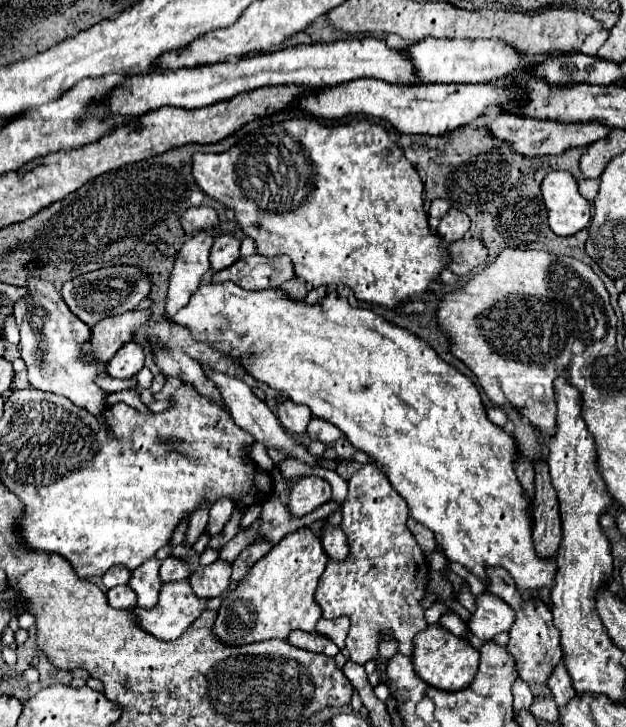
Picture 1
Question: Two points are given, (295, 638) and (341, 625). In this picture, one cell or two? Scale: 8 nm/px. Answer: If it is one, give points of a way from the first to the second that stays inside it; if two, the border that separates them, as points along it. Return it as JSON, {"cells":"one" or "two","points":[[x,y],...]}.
{"cells":"two","points":[[324,618],[317,623],[316,632],[320,636],[328,637],[328,640],[333,641],[340,650]]}

